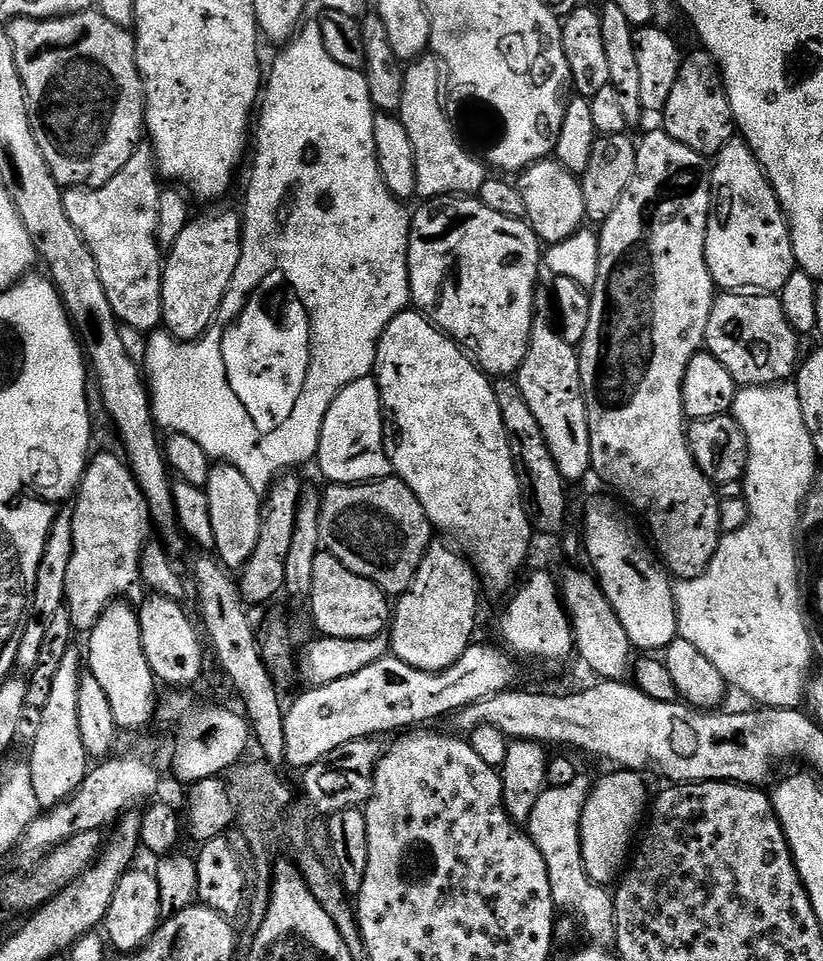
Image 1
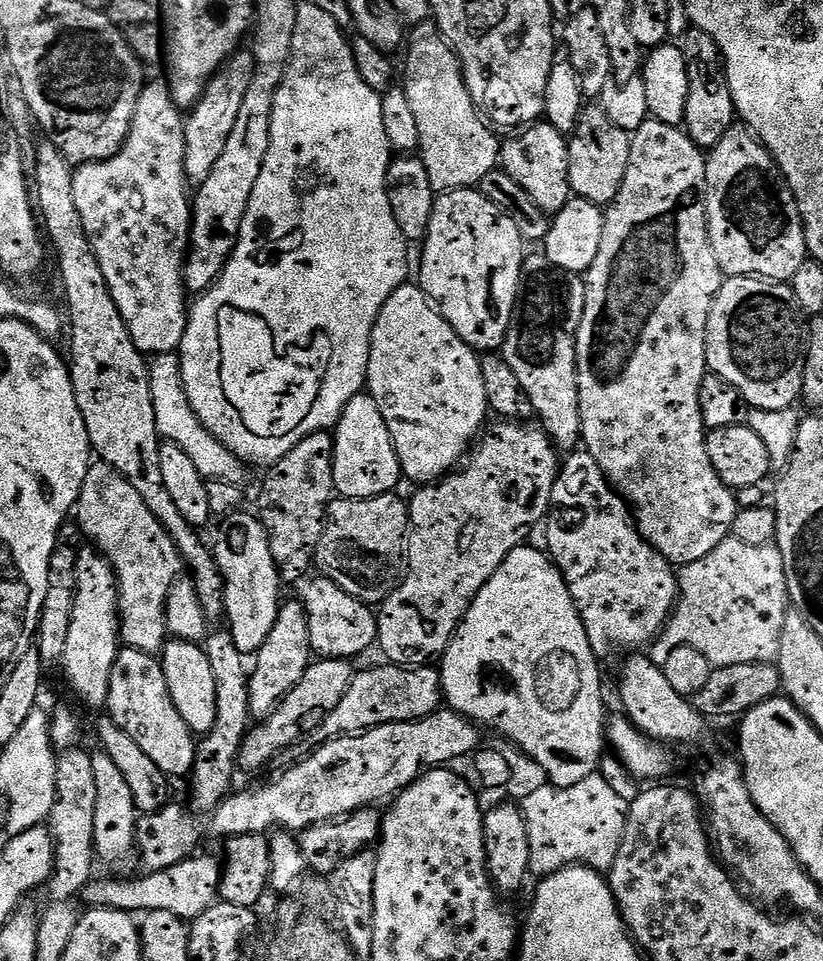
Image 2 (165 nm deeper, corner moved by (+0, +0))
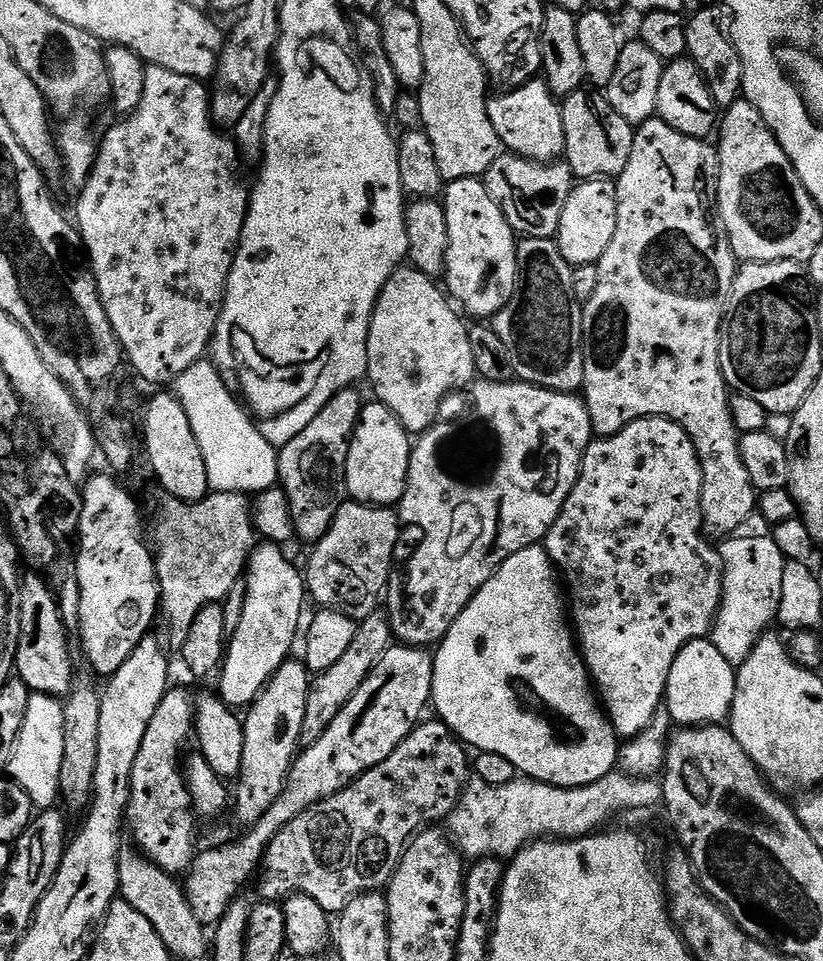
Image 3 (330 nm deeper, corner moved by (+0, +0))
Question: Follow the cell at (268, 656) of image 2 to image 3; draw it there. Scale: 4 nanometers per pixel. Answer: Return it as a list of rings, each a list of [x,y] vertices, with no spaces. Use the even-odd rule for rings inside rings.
[[[296,658],[285,660],[243,717],[242,770],[238,777],[240,785],[234,788],[234,803],[230,812],[236,815],[237,822],[244,830],[251,829],[253,824],[259,822],[266,810],[278,802],[282,790],[288,785],[288,775],[302,748],[300,735],[312,681],[313,677],[303,662]]]

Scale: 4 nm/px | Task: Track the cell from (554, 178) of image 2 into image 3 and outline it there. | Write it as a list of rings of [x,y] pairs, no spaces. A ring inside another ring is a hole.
[[[533,78],[518,88],[501,91],[501,96],[488,100],[490,123],[498,134],[501,145],[509,153],[540,164],[559,161],[564,155],[566,134],[562,126],[561,105],[548,91],[543,79]]]

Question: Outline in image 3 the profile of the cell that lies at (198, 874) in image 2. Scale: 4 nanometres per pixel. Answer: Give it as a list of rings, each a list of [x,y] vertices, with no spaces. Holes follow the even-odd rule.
[[[393,646],[387,648],[384,657],[374,666],[374,670],[366,678],[366,682],[362,682],[362,686],[358,686],[358,690],[354,694],[354,698],[350,698],[350,702],[346,702],[346,706],[342,706],[342,710],[338,714],[338,718],[334,718],[334,722],[330,722],[330,730],[326,730],[326,734],[322,734],[322,738],[318,738],[318,742],[307,745],[297,755],[295,764],[292,765],[290,774],[288,775],[288,785],[282,790],[282,794],[278,798],[278,802],[274,802],[274,806],[270,806],[270,810],[266,810],[266,814],[253,824],[248,836],[241,844],[224,844],[221,848],[208,848],[199,853],[193,861],[190,871],[187,873],[186,893],[190,910],[194,912],[194,918],[198,918],[198,922],[205,926],[215,926],[222,918],[222,914],[226,914],[226,910],[241,895],[240,892],[248,884],[248,879],[257,875],[258,869],[261,867],[264,859],[264,852],[270,846],[272,839],[283,830],[290,822],[294,822],[294,818],[298,818],[298,814],[302,814],[307,808],[313,808],[318,802],[328,800],[334,794],[338,794],[347,788],[360,777],[364,772],[369,772],[374,766],[378,766],[382,762],[386,762],[386,758],[390,758],[390,754],[394,754],[394,750],[400,745],[412,729],[421,723],[422,717],[425,715],[424,707],[429,707],[432,698],[432,662],[434,656],[431,651],[423,648],[410,648],[407,646]]]

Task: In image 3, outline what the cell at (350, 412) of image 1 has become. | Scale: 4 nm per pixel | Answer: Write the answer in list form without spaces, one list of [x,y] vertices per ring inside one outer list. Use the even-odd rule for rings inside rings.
[[[365,403],[360,410],[360,421],[356,423],[350,454],[346,458],[344,487],[347,495],[357,504],[396,506],[404,497],[414,440],[385,404],[371,403]]]

